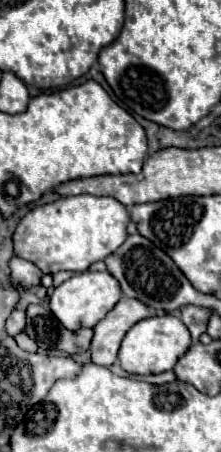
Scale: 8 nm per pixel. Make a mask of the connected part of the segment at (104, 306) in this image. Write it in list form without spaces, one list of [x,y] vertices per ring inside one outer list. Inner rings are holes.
[[[85,271],[73,275],[71,279],[63,281],[59,287],[53,289],[49,297],[49,309],[59,319],[59,323],[71,331],[79,327],[95,327],[123,297],[119,281],[109,271]]]

